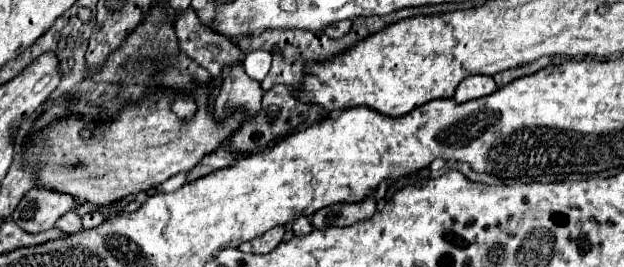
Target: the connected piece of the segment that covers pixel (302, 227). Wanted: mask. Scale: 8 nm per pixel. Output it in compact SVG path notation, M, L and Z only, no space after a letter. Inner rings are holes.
M302 215L300 219L296 219L294 225L292 225L294 235L308 235L312 229L314 229L314 225L312 225L310 217L306 217L306 215Z

